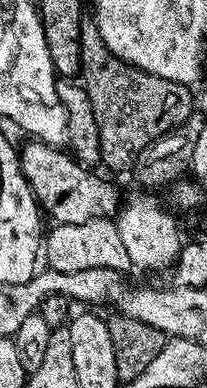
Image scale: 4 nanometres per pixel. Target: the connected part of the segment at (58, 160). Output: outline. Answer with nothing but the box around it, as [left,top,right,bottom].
[21,138,124,224]

